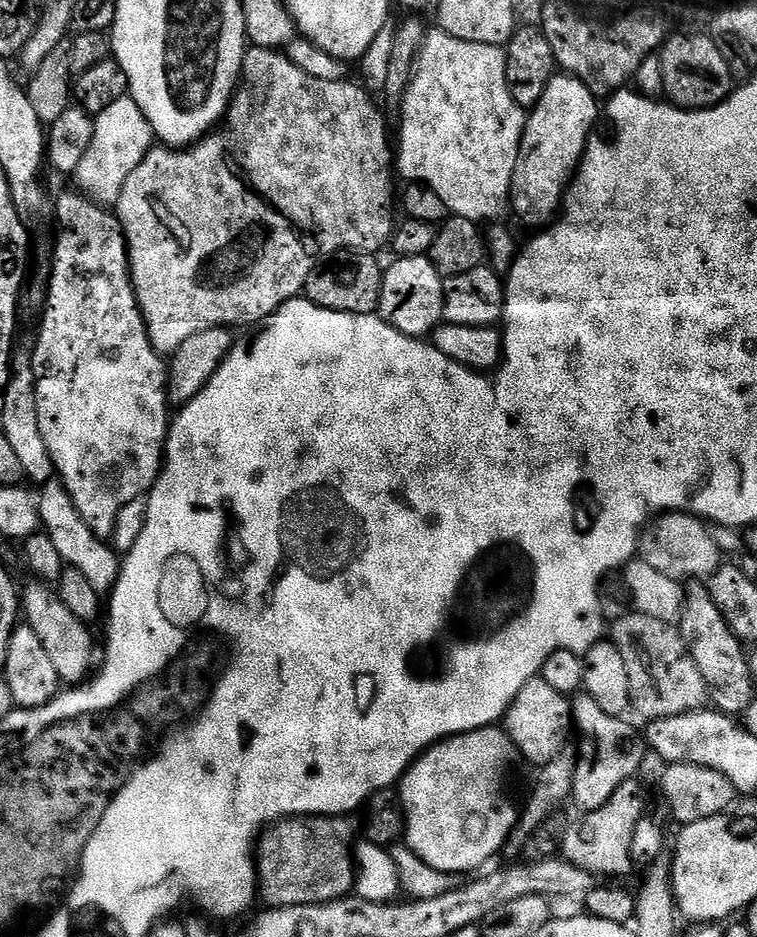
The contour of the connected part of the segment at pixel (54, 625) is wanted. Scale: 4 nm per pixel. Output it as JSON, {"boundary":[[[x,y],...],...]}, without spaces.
{"boundary":[[[44,582],[31,583],[22,588],[22,616],[28,619],[25,620],[27,627],[38,634],[54,670],[58,670],[58,678],[65,685],[79,686],[85,683],[98,660],[98,644],[92,641],[93,629],[74,618],[74,613],[64,605],[55,587]]]}

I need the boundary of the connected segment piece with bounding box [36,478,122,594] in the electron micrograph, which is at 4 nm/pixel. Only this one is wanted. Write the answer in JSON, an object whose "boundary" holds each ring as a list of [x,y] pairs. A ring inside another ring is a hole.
{"boundary":[[[53,478],[39,485],[36,505],[40,511],[42,531],[50,538],[50,542],[54,542],[58,554],[62,554],[65,565],[83,574],[96,592],[111,593],[116,579],[120,577],[121,557],[107,539],[96,536],[90,530],[90,526],[82,522],[82,514],[78,514],[78,506],[74,506],[66,486],[60,479]]]}

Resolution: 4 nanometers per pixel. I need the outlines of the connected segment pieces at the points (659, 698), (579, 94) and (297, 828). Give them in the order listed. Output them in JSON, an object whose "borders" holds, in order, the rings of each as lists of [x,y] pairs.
{"borders":[[[[630,610],[611,625],[610,639],[618,646],[622,662],[626,662],[631,707],[634,712],[636,708],[638,715],[645,716],[645,721],[698,711],[709,703],[708,687],[698,666],[694,666],[694,658],[680,637],[679,627]]],[[[553,75],[541,100],[531,109],[520,140],[520,153],[512,179],[510,208],[532,230],[540,230],[555,221],[564,202],[564,194],[576,174],[584,149],[596,124],[598,97],[578,78]]],[[[352,814],[290,816],[265,827],[254,849],[259,899],[265,900],[268,908],[325,904],[331,900],[343,900],[354,888],[354,849],[361,832],[357,817]]]]}

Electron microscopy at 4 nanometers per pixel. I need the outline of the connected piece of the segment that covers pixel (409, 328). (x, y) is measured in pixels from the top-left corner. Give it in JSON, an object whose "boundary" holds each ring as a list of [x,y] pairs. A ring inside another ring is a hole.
{"boundary":[[[428,256],[397,257],[383,271],[382,294],[377,315],[407,336],[427,337],[443,319],[444,278]]]}

